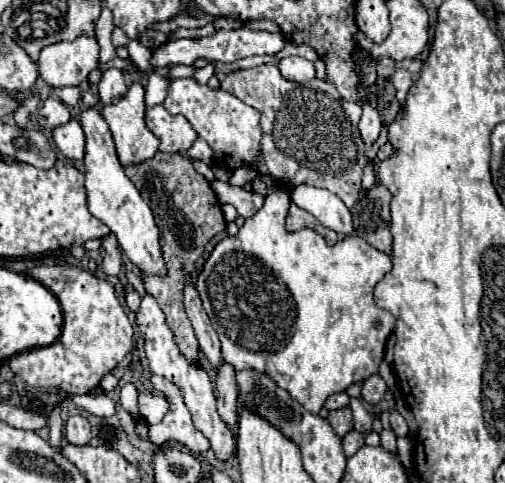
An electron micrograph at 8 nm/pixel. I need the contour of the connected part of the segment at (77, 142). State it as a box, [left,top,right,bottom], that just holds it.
[54,119,84,159]

